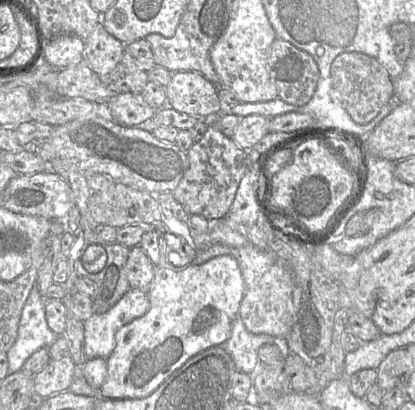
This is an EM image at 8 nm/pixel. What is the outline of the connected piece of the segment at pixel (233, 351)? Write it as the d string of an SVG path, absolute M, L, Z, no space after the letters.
M238 315L232 323L230 338L222 345L216 346L222 346L229 353L236 365L237 371L250 374L259 360L258 350L265 344L275 344L279 346L283 353L283 359L286 359L291 352L287 345L286 338L277 338L268 334L253 334L247 330L241 317Z

